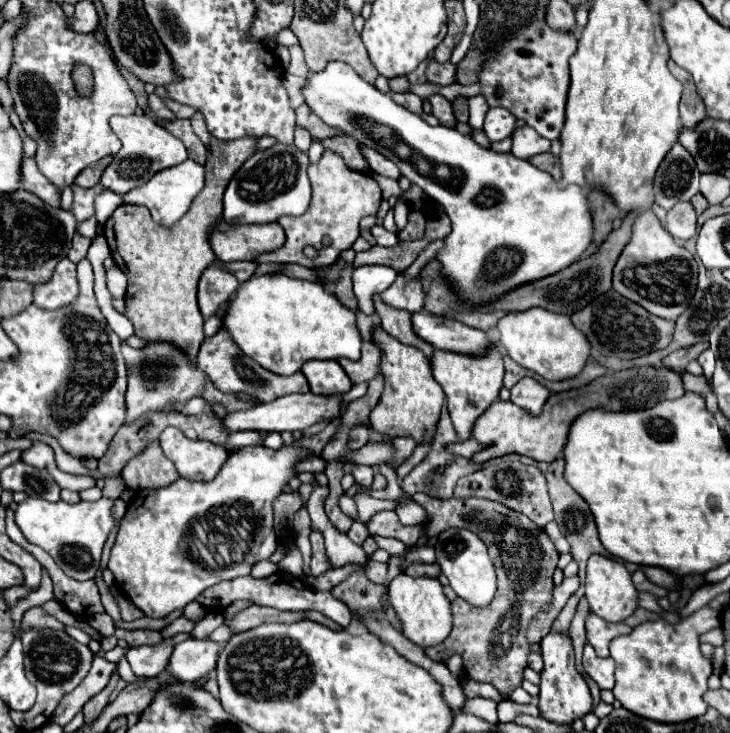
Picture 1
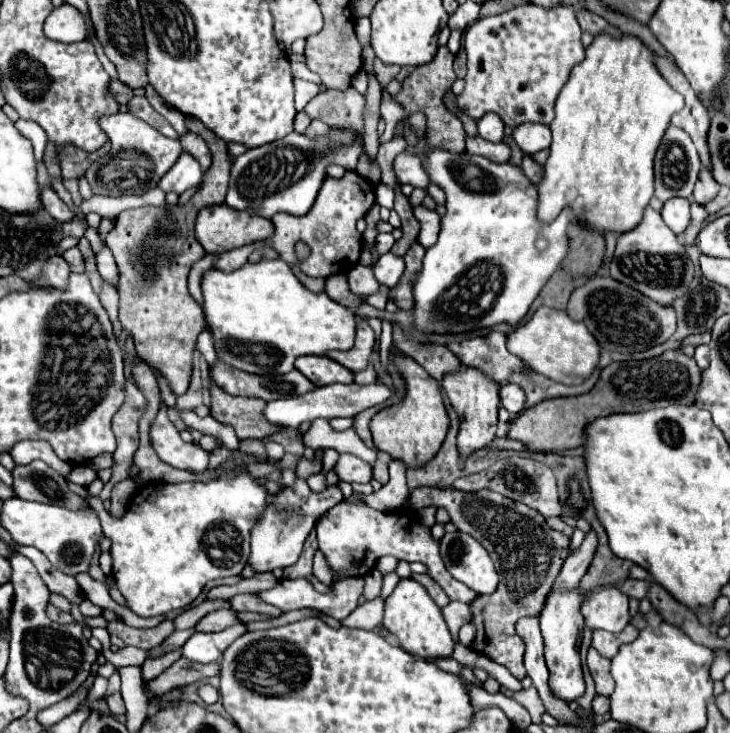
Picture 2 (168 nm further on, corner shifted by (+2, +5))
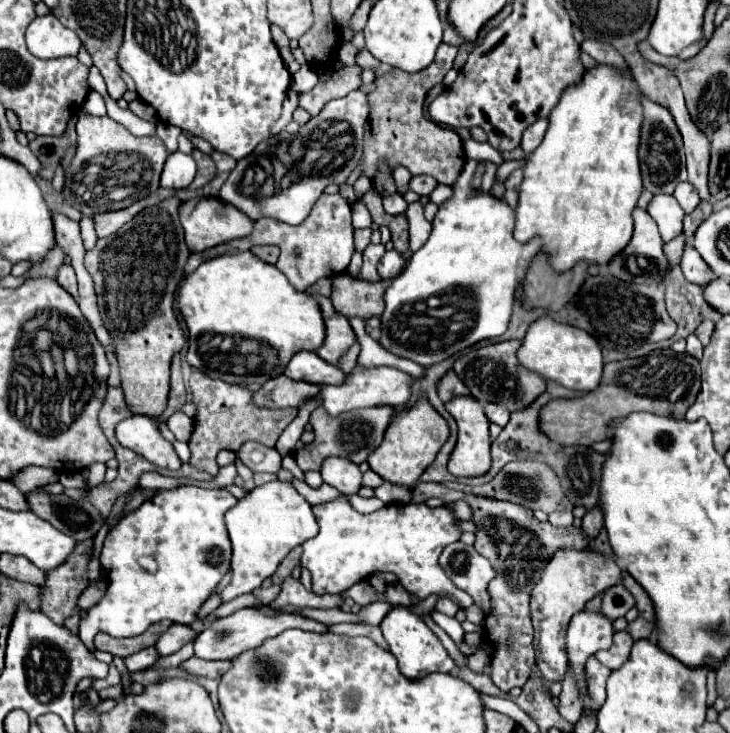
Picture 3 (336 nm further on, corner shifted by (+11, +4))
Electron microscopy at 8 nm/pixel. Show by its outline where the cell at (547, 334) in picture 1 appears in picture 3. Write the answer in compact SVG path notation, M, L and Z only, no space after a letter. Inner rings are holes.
M550 316L536 320L528 328L528 334L518 350L518 360L526 368L544 376L546 380L554 380L558 384L564 384L566 388L582 392L598 388L604 368L600 346L596 344L596 340L592 340L592 336L588 336L588 332L568 324L558 324Z

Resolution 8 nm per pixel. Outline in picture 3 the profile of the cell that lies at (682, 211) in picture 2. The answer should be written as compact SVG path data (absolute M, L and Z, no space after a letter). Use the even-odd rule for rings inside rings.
M656 194L648 204L648 214L656 220L664 242L676 238L682 232L684 210L680 208L680 204L676 202L674 196Z

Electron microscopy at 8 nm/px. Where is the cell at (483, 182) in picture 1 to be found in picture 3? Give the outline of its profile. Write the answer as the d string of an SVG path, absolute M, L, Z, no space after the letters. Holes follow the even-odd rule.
M468 160L464 172L458 176L454 188L454 196L446 200L434 222L432 234L428 242L412 254L404 272L398 274L384 292L384 312L380 316L380 338L378 342L388 352L412 360L424 368L438 364L456 352L474 346L482 340L498 338L506 332L512 308L514 308L514 292L518 286L516 266L520 260L530 262L540 252L540 240L530 240L528 244L520 244L514 240L514 210L504 204L504 200L494 198L492 194L482 194L480 190L470 188L470 180L474 176L476 162Z

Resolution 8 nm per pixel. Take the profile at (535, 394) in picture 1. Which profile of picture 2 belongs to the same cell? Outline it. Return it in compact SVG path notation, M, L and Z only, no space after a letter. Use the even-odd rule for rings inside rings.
M507 383L501 387L501 403L509 413L515 415L525 407L525 391L515 383Z

